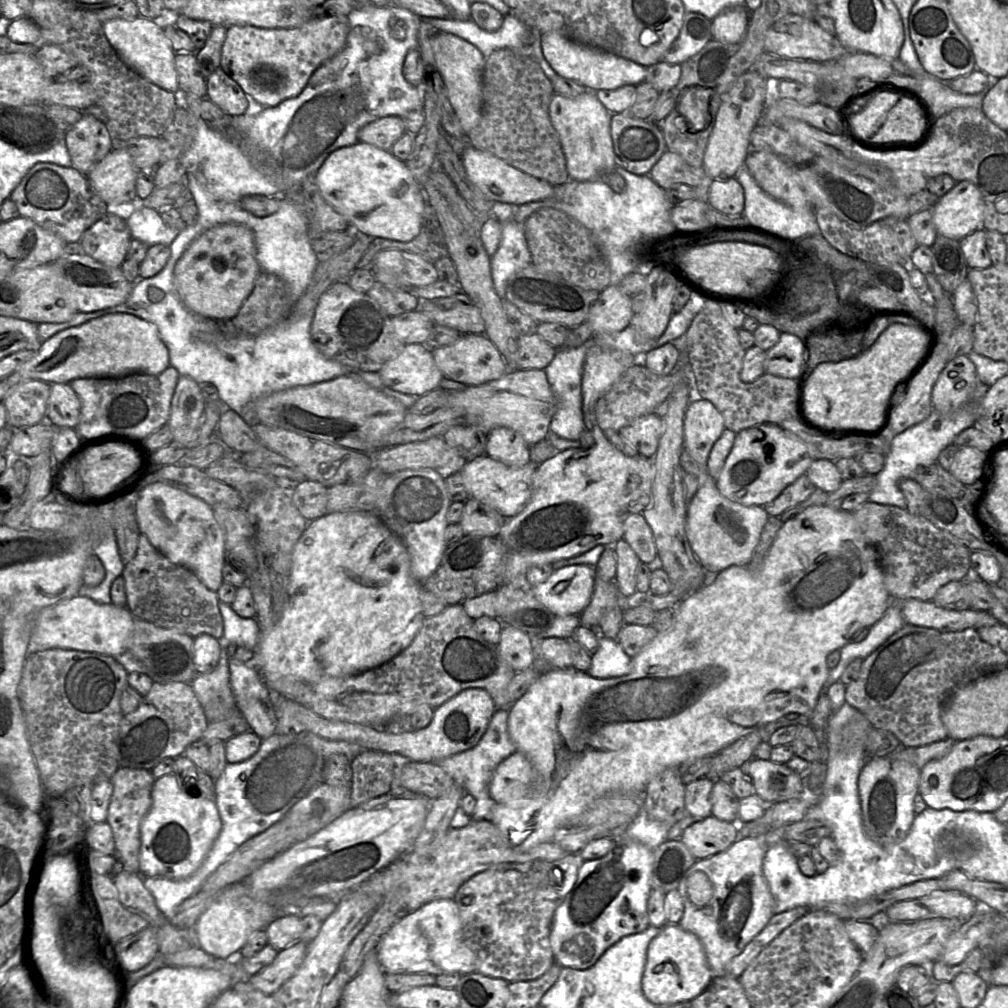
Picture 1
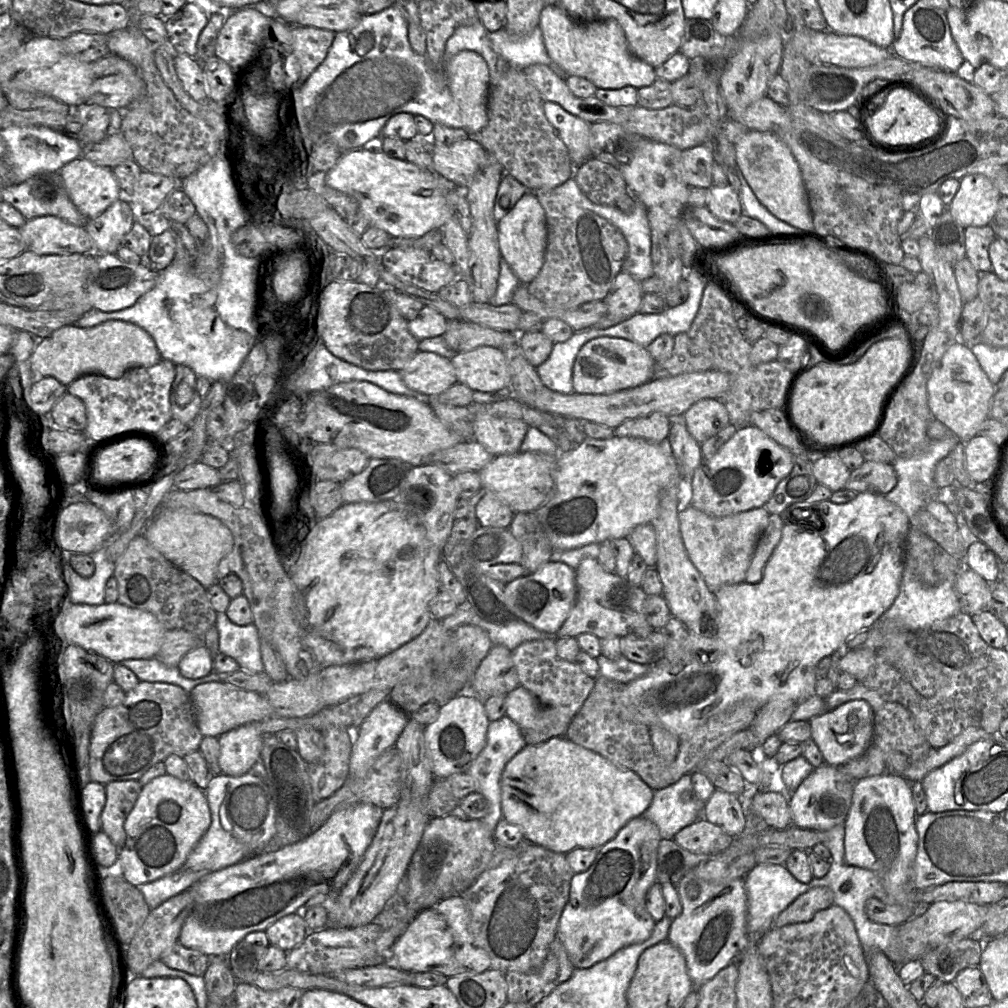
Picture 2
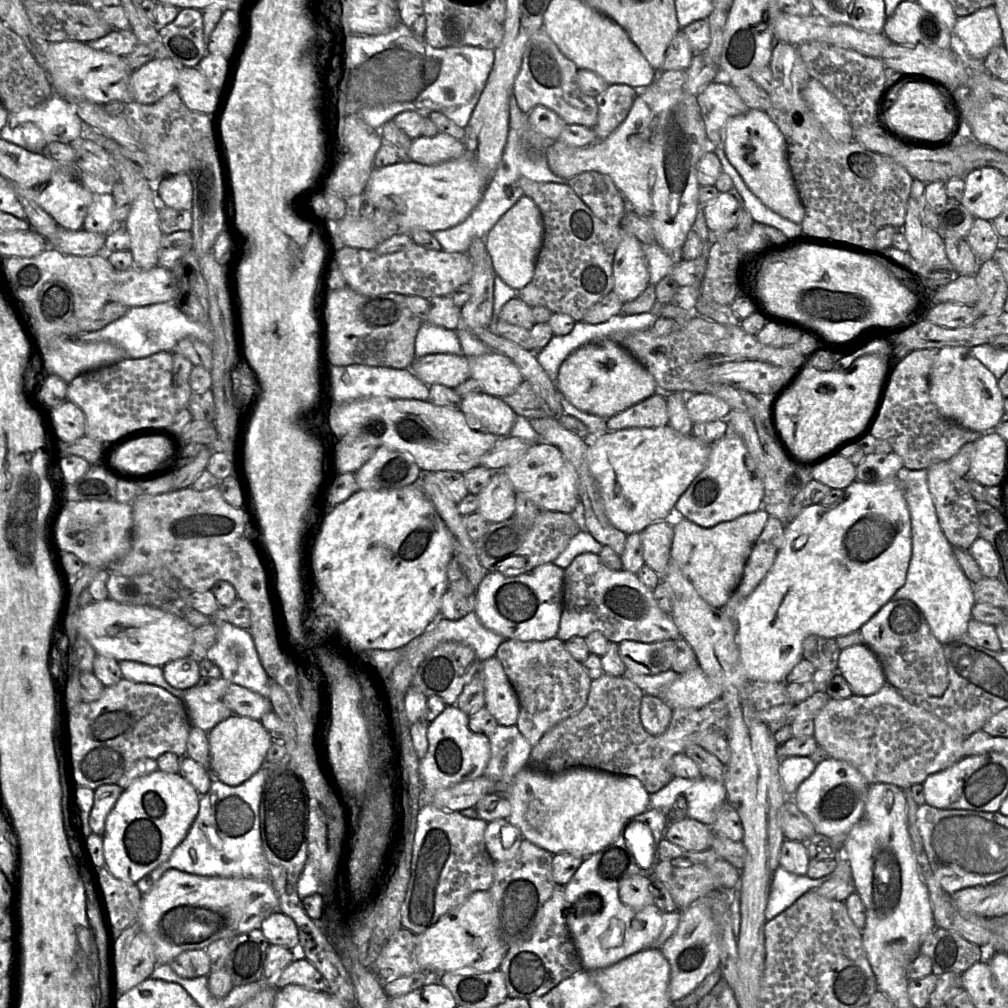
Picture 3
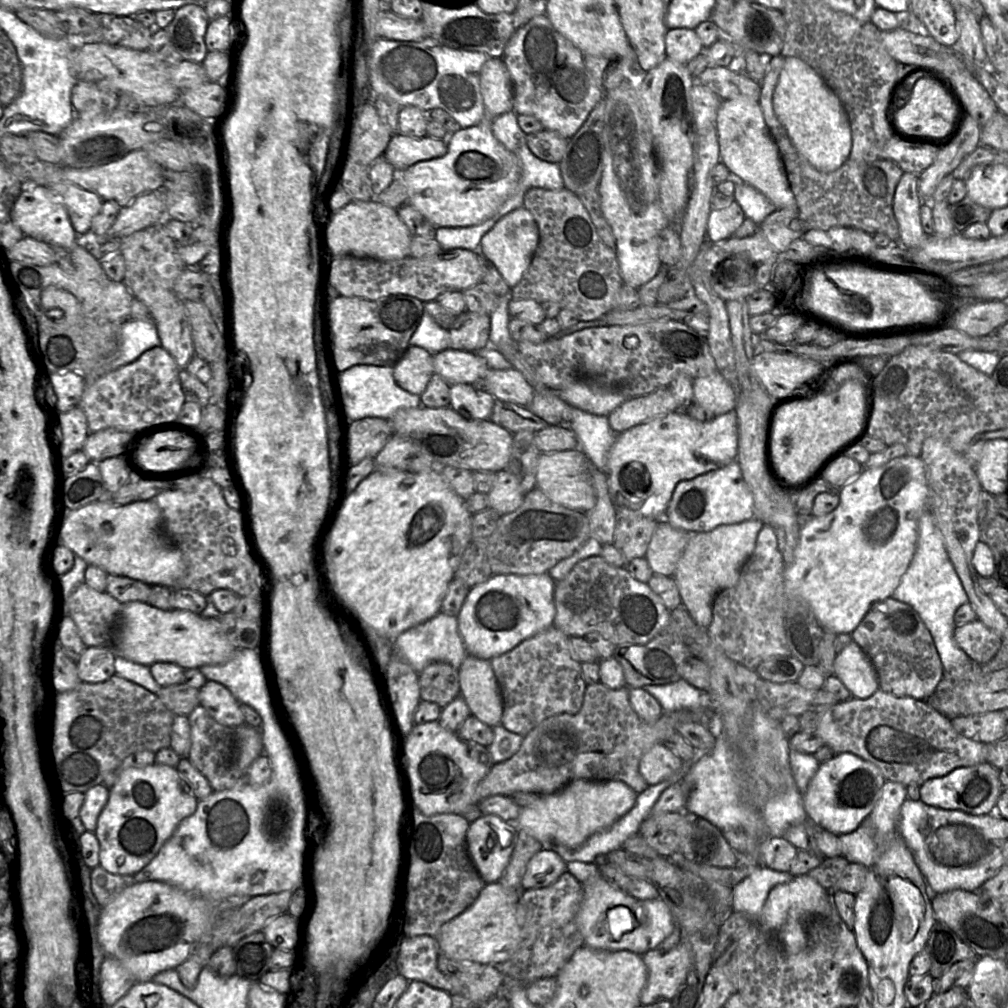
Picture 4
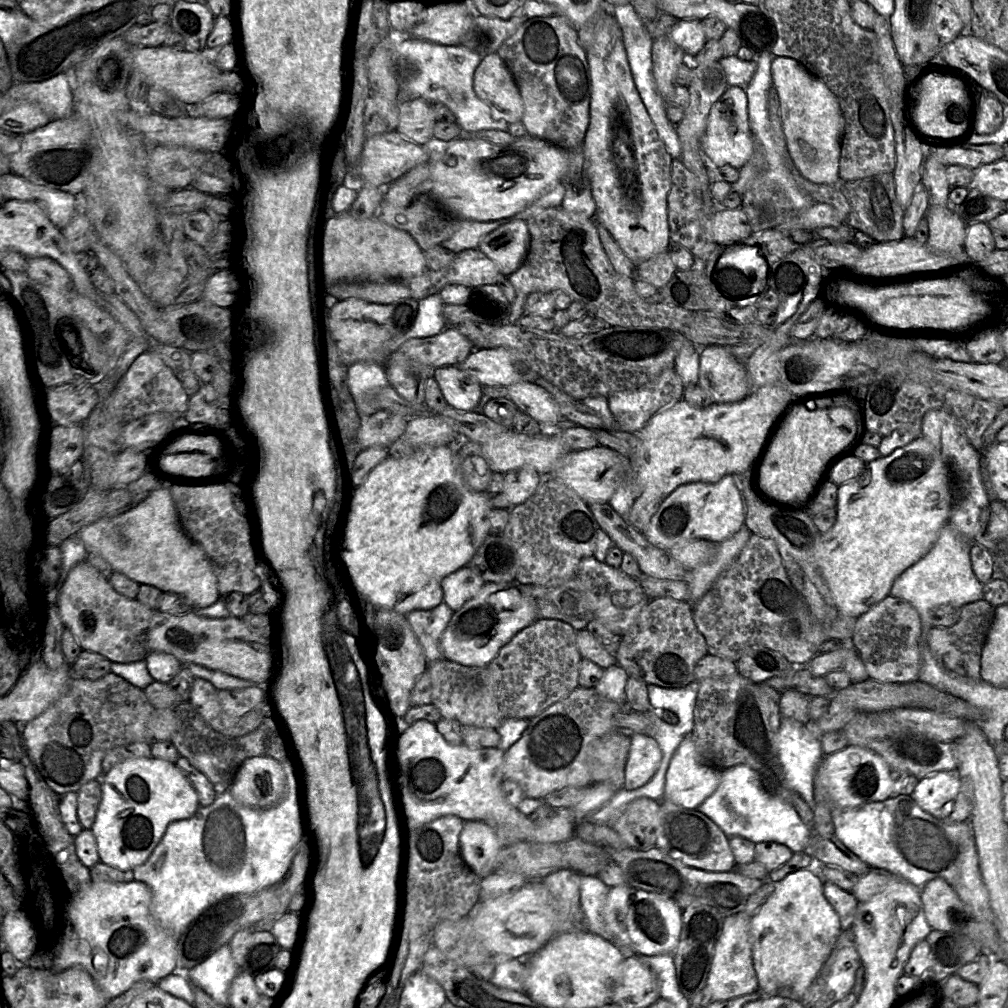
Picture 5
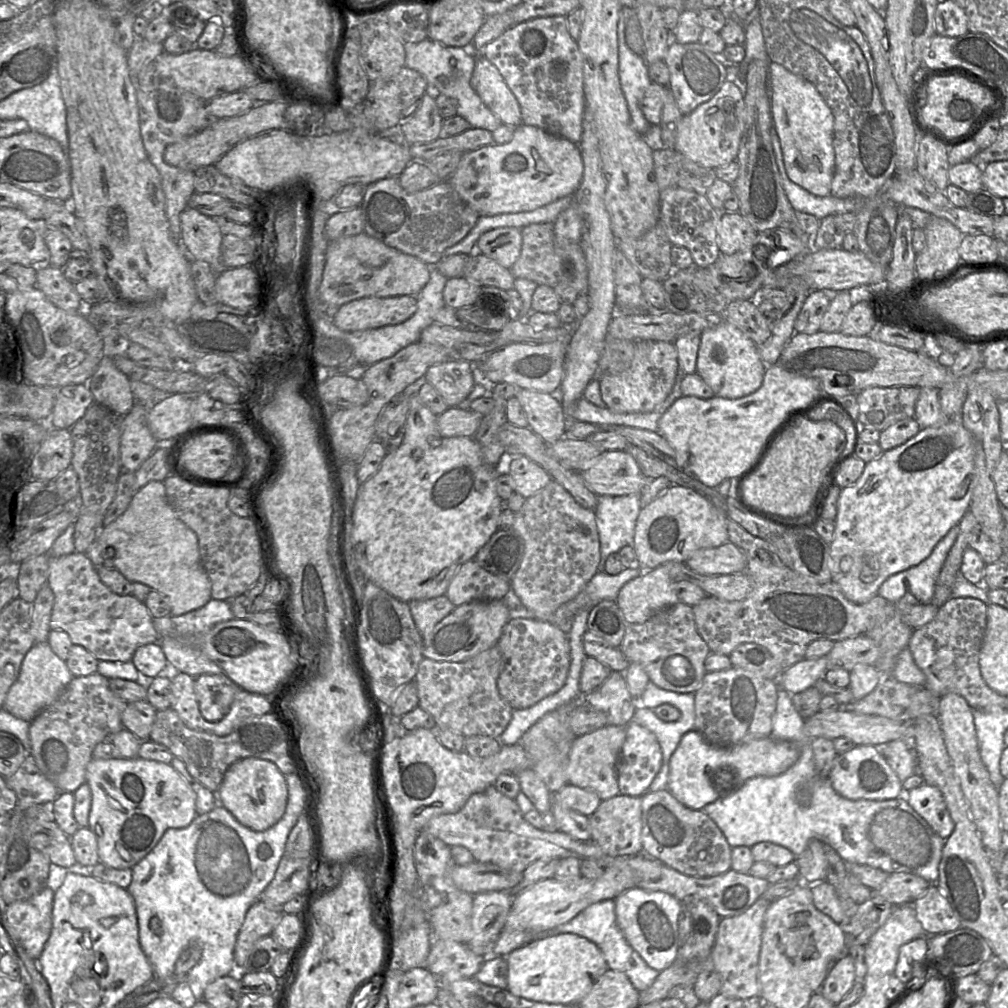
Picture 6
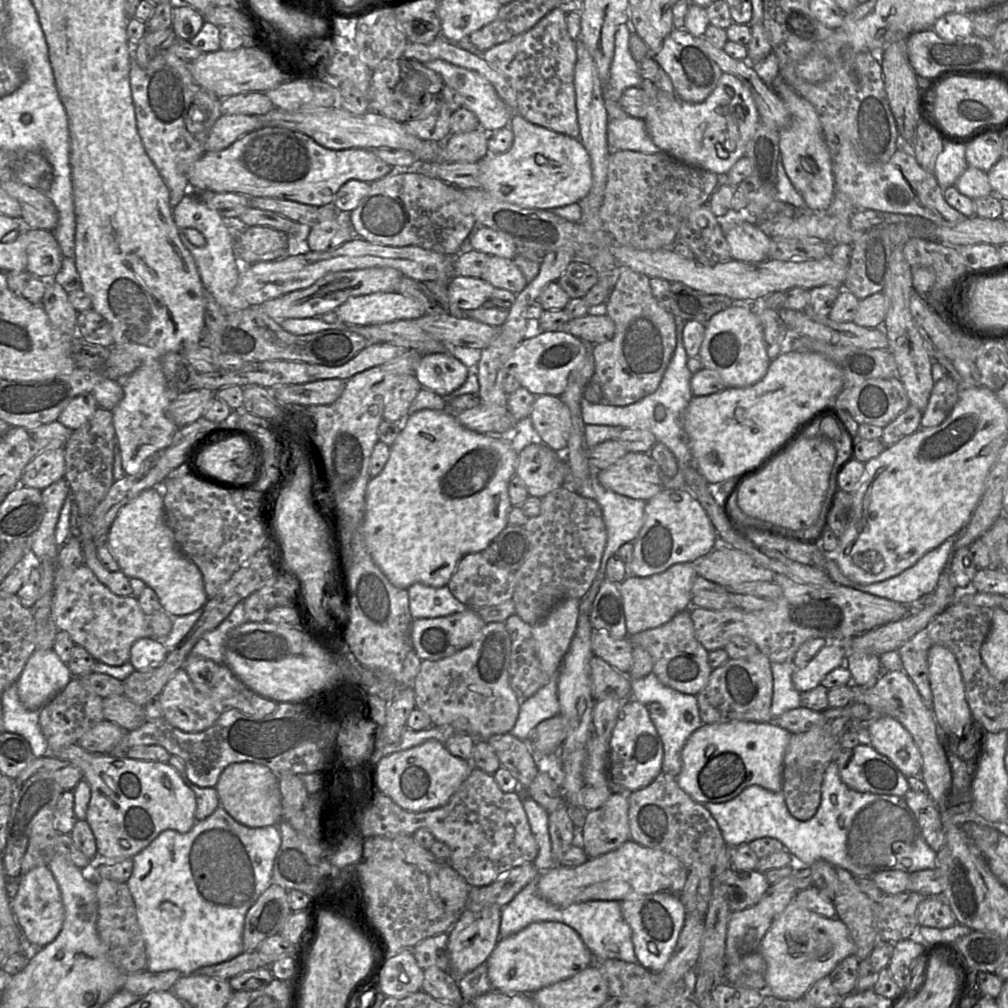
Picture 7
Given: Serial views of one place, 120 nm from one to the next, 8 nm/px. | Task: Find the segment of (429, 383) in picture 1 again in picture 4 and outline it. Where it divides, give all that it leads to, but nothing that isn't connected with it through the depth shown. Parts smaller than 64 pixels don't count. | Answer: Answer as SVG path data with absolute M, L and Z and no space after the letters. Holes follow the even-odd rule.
M448 348L433 355L434 373L450 385L472 384L485 378L490 369L487 361L476 352Z

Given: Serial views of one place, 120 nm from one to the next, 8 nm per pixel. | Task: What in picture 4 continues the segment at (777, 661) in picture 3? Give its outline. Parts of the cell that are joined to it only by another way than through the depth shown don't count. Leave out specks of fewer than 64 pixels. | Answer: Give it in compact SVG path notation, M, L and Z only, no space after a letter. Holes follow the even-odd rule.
M905 455L895 458L883 466L877 468L864 468L861 473L848 482L839 490L839 505L831 513L821 517L804 519L800 529L799 542L794 550L794 558L791 564L784 568L784 593L785 612L790 601L801 601L809 606L816 620L824 631L836 635L852 633L862 621L869 609L876 602L882 601L893 595L899 586L901 579L906 572L916 550L918 540L918 521L926 507L928 507L928 484L926 468L920 456Z

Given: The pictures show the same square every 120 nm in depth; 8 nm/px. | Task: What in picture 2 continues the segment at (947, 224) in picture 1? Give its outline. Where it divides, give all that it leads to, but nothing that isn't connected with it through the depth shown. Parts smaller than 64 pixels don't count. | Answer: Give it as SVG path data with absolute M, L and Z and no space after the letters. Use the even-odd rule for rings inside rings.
M970 174L960 179L959 189L946 209L964 228L982 227L994 220L1000 198L990 179Z

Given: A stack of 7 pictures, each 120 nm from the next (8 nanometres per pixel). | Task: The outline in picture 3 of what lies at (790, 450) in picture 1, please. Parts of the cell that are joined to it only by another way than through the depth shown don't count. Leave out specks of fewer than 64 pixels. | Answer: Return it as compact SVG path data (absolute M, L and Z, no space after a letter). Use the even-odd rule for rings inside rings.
M737 434L725 435L711 446L707 465L675 504L675 508L684 518L704 528L758 511L762 508L764 498L760 472Z

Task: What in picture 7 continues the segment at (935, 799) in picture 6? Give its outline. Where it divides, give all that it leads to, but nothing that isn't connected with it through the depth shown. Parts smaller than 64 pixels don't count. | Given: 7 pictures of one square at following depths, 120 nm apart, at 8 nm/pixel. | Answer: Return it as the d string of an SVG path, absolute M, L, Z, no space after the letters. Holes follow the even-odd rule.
M908 790L903 798L915 815L925 841L937 853L945 843L945 832L937 805L926 791Z

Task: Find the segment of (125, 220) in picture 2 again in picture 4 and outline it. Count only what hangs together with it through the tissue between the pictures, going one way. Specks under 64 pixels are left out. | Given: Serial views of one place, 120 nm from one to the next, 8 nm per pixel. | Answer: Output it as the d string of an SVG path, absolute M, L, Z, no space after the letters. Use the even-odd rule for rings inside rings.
M58 183L48 187L62 200L77 235L89 232L92 220L104 201L96 193L74 184Z

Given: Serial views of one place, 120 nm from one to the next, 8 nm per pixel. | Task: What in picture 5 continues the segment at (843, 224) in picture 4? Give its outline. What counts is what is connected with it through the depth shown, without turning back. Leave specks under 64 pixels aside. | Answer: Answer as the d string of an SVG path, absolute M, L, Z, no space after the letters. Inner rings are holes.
M772 86L769 91L768 117L771 134L777 151L784 157L797 185L814 203L825 203L833 206L840 214L843 224L856 231L861 231L876 243L889 242L904 238L904 209L898 202L893 173L880 173L857 180L839 178L834 183L816 184L806 179L793 164L787 150L786 138L782 127L779 111L779 98Z

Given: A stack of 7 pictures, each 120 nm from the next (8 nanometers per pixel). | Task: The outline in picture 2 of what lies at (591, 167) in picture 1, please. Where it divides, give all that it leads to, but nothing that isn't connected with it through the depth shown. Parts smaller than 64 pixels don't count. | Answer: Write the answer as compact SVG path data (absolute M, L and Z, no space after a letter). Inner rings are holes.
M545 101L543 110L546 118L565 144L575 168L593 157L589 144L590 123L570 114L555 102Z

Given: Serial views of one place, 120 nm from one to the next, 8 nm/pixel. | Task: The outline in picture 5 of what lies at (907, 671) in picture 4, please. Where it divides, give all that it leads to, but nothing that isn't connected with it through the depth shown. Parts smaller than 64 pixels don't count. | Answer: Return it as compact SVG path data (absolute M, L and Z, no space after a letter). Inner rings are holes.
M889 595L857 619L851 645L862 659L869 678L882 683L905 683L919 680L921 638L921 619L915 607Z

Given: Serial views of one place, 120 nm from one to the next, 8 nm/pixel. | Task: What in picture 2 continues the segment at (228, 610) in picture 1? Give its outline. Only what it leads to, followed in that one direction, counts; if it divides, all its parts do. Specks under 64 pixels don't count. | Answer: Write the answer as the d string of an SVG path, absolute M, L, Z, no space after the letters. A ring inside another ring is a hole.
M217 612L215 627L219 633L220 653L234 658L240 670L264 672L260 635L253 623L240 626L233 623L225 612Z

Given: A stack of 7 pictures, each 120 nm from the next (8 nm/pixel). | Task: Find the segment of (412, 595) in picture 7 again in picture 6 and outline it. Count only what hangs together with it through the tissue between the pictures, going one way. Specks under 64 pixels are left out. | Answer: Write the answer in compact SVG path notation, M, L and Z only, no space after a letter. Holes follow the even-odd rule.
M444 594L427 600L414 600L408 603L414 623L422 635L428 635L433 628L455 608Z

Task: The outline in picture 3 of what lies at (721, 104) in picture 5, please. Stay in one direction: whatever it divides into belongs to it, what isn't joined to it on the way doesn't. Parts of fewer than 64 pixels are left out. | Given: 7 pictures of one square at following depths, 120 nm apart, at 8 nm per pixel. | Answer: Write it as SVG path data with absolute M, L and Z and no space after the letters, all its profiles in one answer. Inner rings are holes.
M750 109L745 114L731 117L725 125L723 146L728 160L740 174L750 191L769 209L801 225L805 216L805 209L788 165L786 141L769 115L759 109Z

